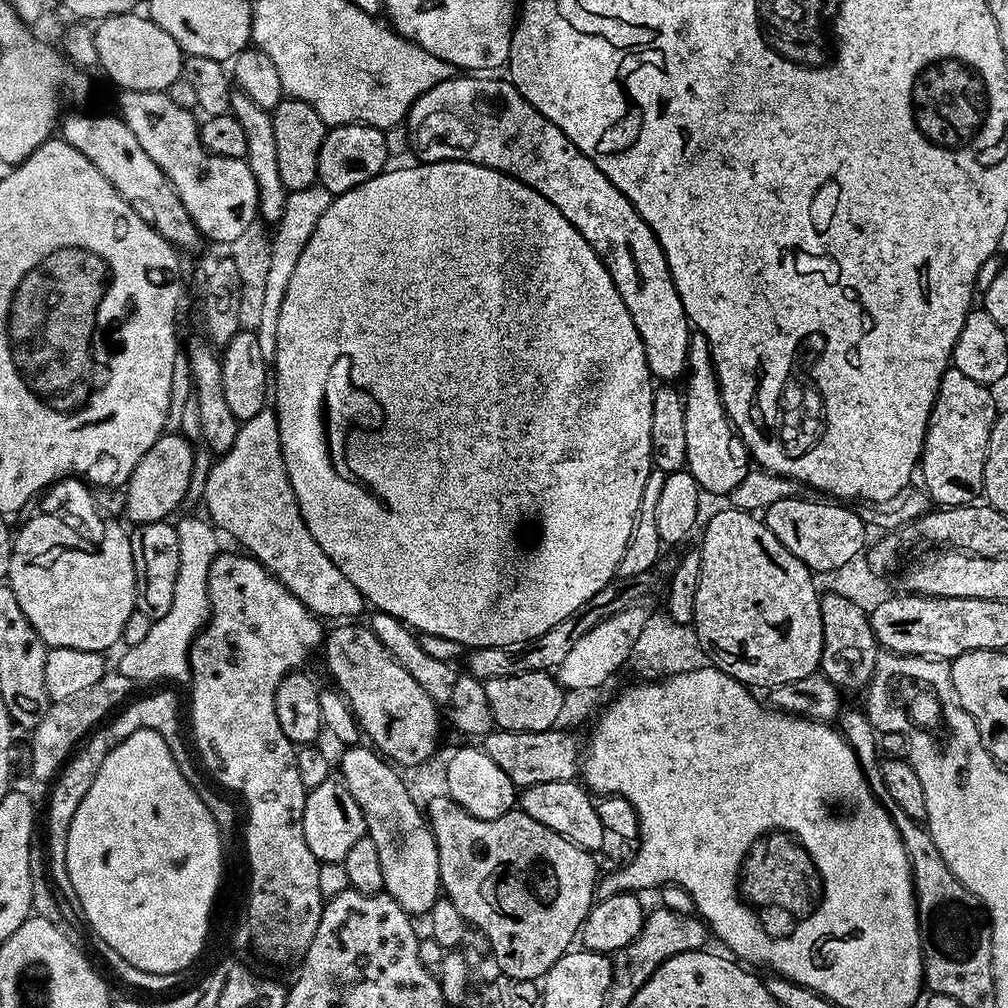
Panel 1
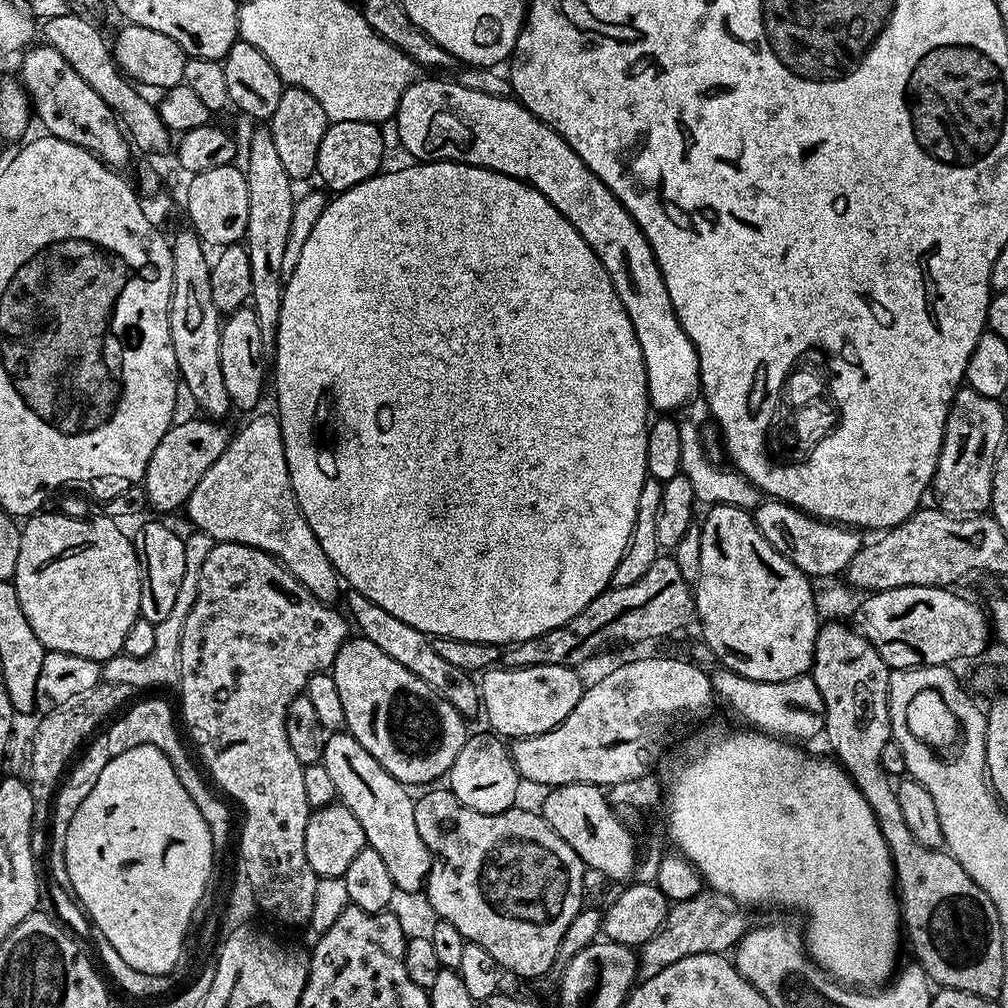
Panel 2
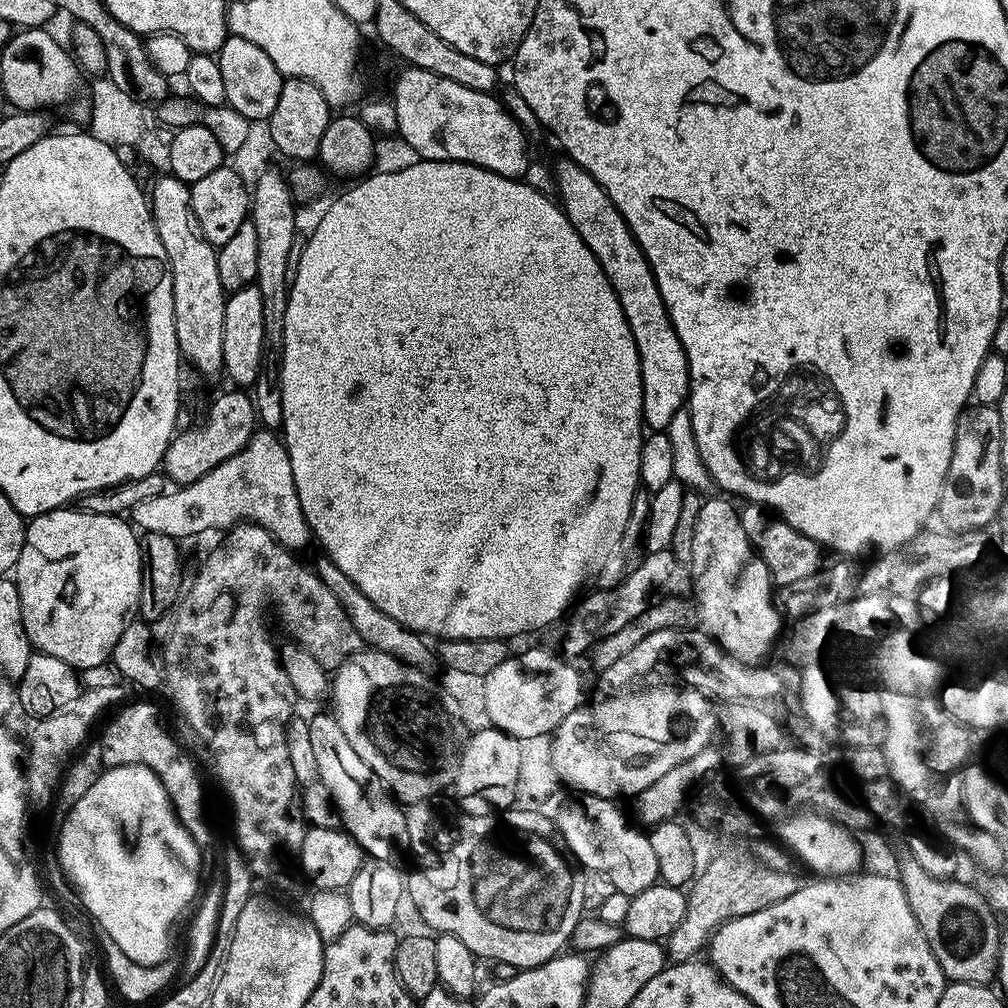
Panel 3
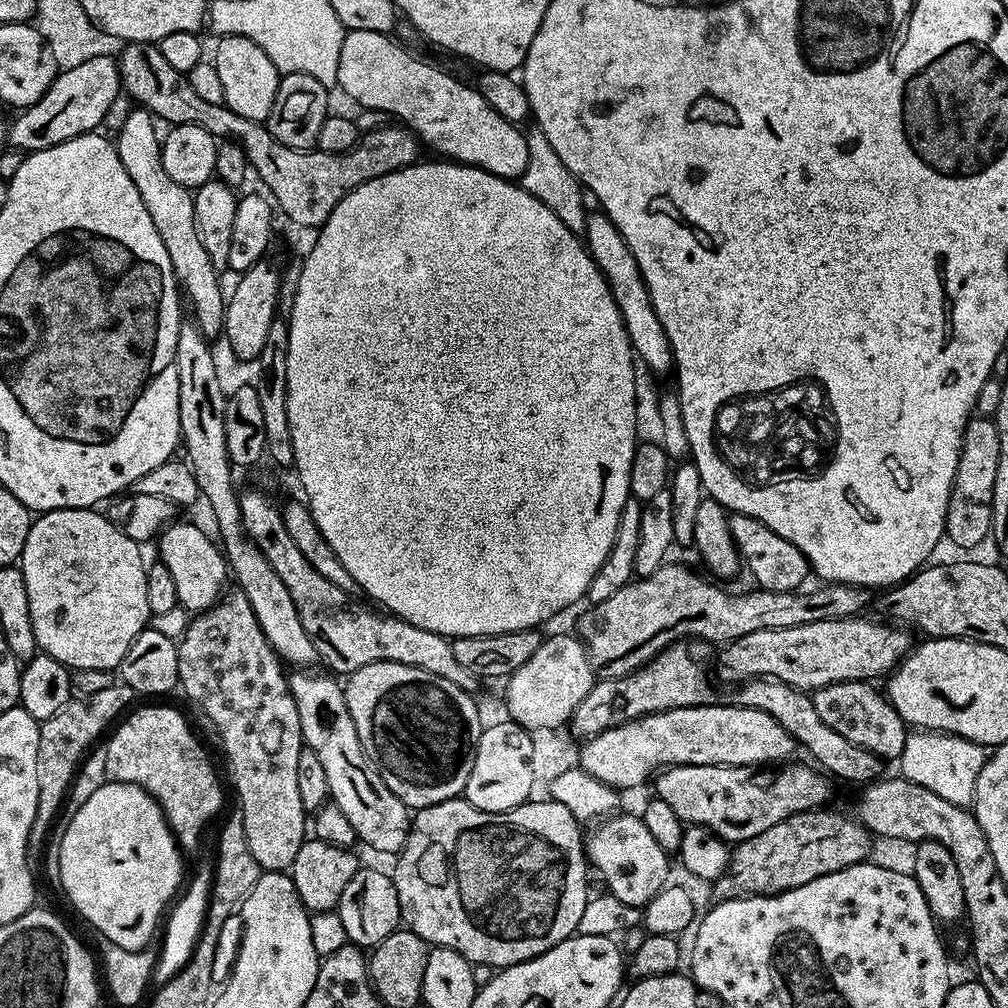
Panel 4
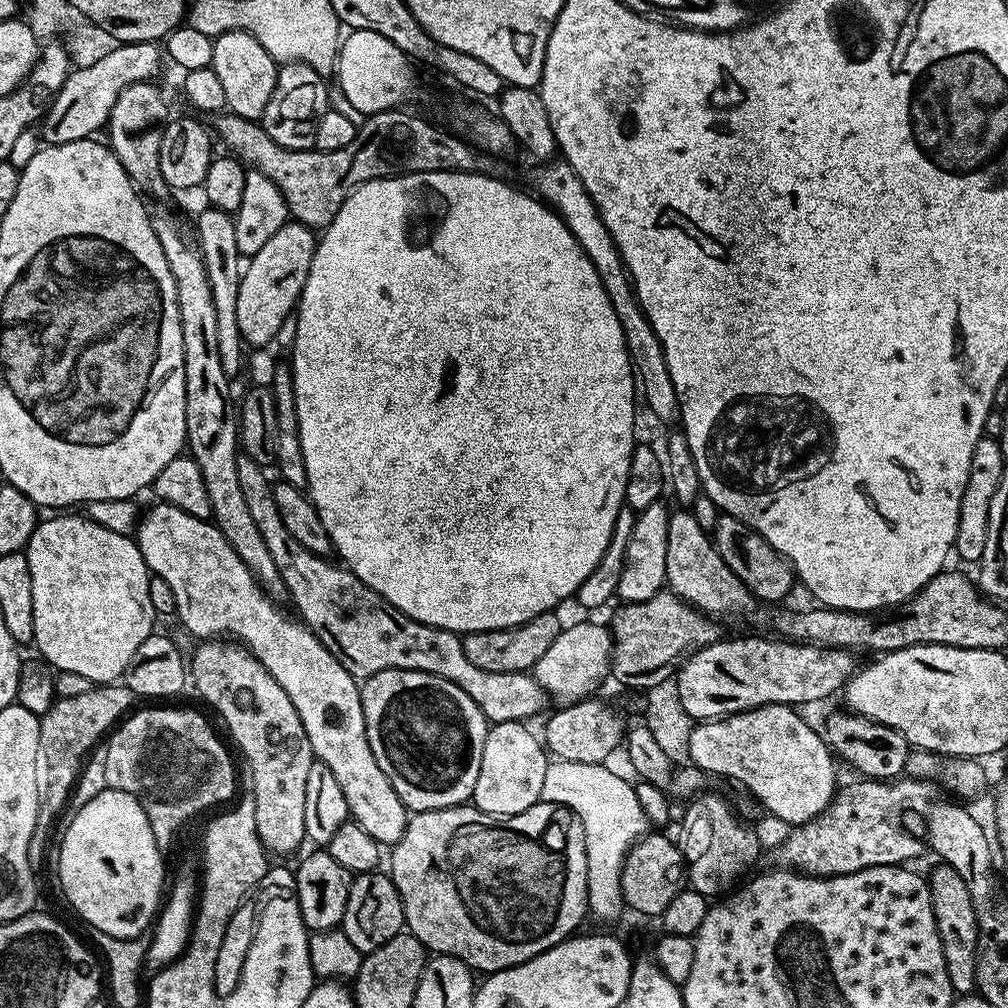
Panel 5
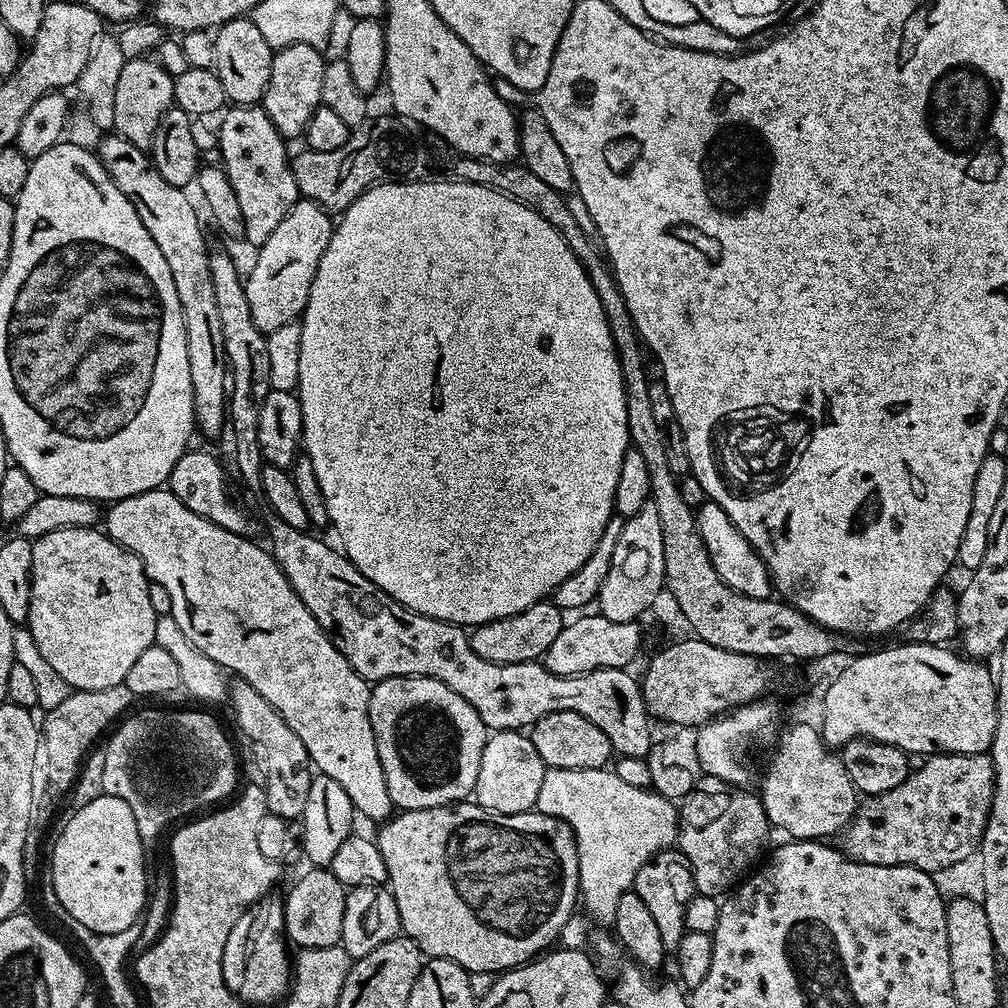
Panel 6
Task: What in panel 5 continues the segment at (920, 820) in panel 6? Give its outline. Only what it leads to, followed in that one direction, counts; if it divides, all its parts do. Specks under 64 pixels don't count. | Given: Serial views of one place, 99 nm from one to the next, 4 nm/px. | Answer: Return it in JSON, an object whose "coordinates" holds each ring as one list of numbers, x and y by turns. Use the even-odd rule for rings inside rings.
{"coordinates":[[856,778,853,784,848,784,845,788,844,785,837,787,835,796,826,810,822,810,822,814,818,814,810,822,795,825,789,831,792,833,785,838,780,856,788,863,785,865,789,869,799,870,809,876,841,876,874,866,905,865,908,859,922,852,922,840,921,837,919,840,918,837,911,836,900,825,900,811,904,808,904,800,914,799,919,788,922,788,921,781,915,778,900,778,895,782]]}

